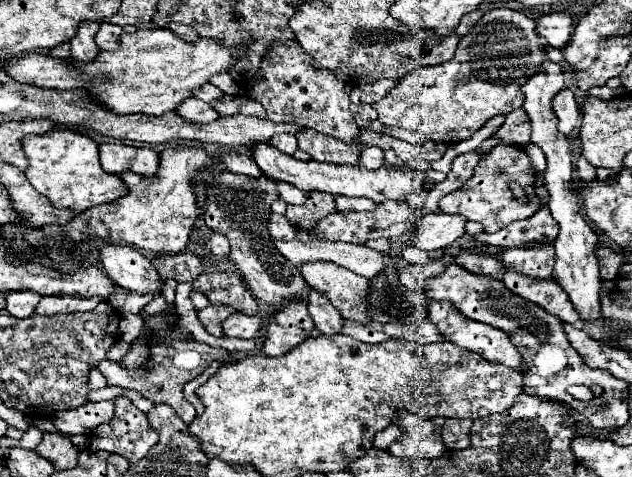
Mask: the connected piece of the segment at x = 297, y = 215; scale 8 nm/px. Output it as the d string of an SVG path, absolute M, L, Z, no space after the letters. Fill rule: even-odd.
M320 190L306 192L306 202L302 206L288 206L286 218L296 230L306 230L308 234L314 232L314 226L326 218L326 214L334 214L334 196L322 194Z

